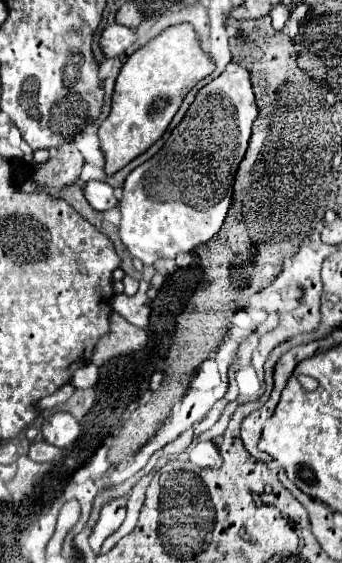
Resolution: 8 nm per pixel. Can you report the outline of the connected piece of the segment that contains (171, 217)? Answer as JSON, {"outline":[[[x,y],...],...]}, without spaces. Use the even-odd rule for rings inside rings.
{"outline":[[[220,74],[196,94],[196,100],[160,152],[134,168],[122,186],[122,200],[118,202],[122,212],[120,240],[132,256],[140,258],[144,264],[154,264],[158,258],[176,258],[180,252],[190,252],[198,244],[208,242],[220,230],[232,204],[234,176],[246,154],[254,118],[256,100],[248,74]],[[220,148],[230,148],[230,156],[224,156]]]}

